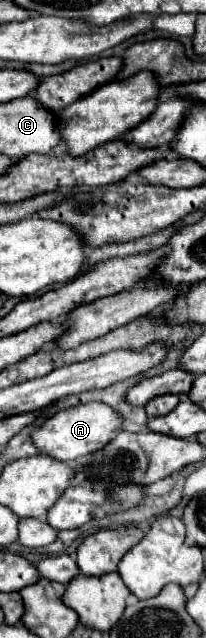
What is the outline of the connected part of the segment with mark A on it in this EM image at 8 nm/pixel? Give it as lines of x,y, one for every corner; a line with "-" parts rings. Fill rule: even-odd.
91,402
91,404
79,404
73,408
59,410
31,432
31,442
41,454
71,464
79,456
101,450
115,436
119,428
121,428
121,418
113,408
101,402

